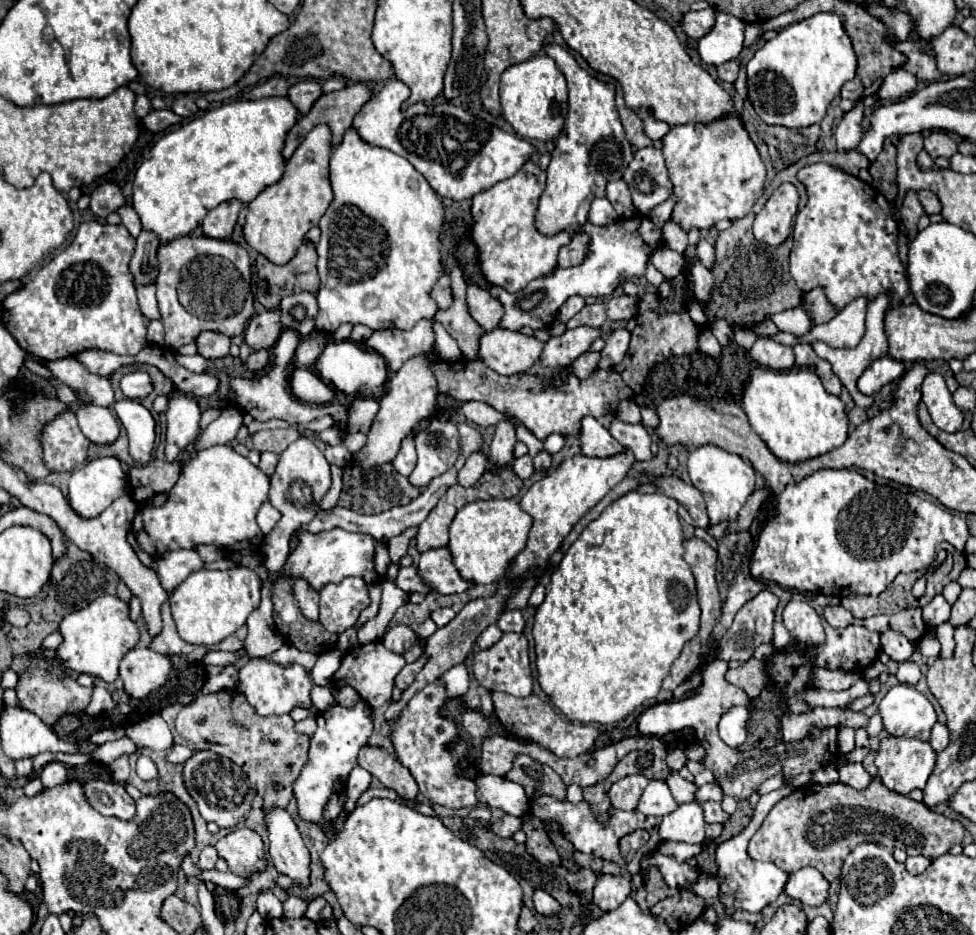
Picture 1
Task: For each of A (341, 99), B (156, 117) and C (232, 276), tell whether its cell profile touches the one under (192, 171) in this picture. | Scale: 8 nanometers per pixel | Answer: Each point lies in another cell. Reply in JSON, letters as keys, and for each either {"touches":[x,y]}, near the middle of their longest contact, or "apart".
{"A":{"touches":[285,138]},"B":{"touches":[176,126]},"C":{"touches":[175,237]}}

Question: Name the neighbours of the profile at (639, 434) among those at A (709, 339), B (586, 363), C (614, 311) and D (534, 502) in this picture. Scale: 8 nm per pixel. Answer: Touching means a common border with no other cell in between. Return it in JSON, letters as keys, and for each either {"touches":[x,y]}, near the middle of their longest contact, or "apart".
{"A":"apart","B":"apart","C":"apart","D":{"touches":[633,454]}}

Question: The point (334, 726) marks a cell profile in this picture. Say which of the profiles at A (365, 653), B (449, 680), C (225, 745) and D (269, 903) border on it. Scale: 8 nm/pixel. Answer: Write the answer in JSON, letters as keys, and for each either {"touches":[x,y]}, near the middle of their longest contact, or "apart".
{"A":{"touches":[367,703]},"B":"apart","C":{"touches":[302,767]},"D":"apart"}

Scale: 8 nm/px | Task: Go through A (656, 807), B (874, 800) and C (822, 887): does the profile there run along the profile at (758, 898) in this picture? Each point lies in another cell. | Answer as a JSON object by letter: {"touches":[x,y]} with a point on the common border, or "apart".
{"A":"apart","B":{"touches":[757,830]},"C":{"touches":[785,882]}}

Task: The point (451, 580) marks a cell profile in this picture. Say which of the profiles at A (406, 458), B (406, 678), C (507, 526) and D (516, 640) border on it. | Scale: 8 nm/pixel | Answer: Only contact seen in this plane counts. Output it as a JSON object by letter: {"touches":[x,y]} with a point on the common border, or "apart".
{"A":"apart","B":"apart","C":{"touches":[457,569]},"D":"apart"}

